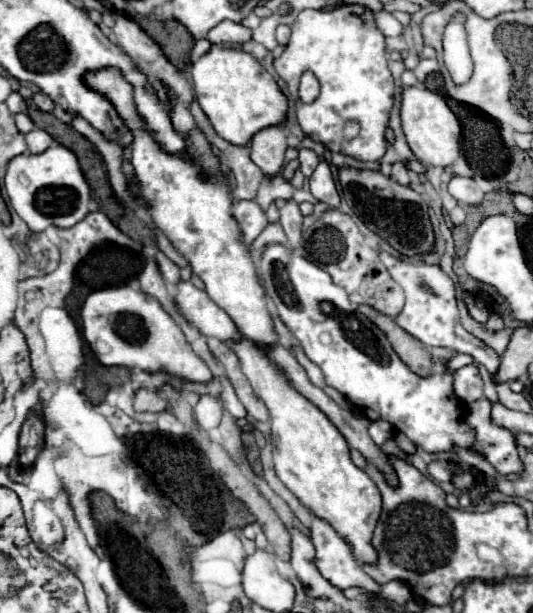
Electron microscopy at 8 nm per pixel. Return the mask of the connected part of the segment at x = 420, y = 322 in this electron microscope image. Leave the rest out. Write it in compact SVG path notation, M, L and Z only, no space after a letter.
M380 254L384 266L390 270L394 280L404 288L406 292L406 304L404 310L398 314L396 322L414 338L418 338L426 346L444 346L456 352L470 354L476 362L484 364L492 376L498 374L500 356L486 346L482 340L466 332L460 324L460 314L456 306L456 294L454 294L454 282L442 274L440 266L428 266L428 264L408 264L404 260L396 260L390 254Z

